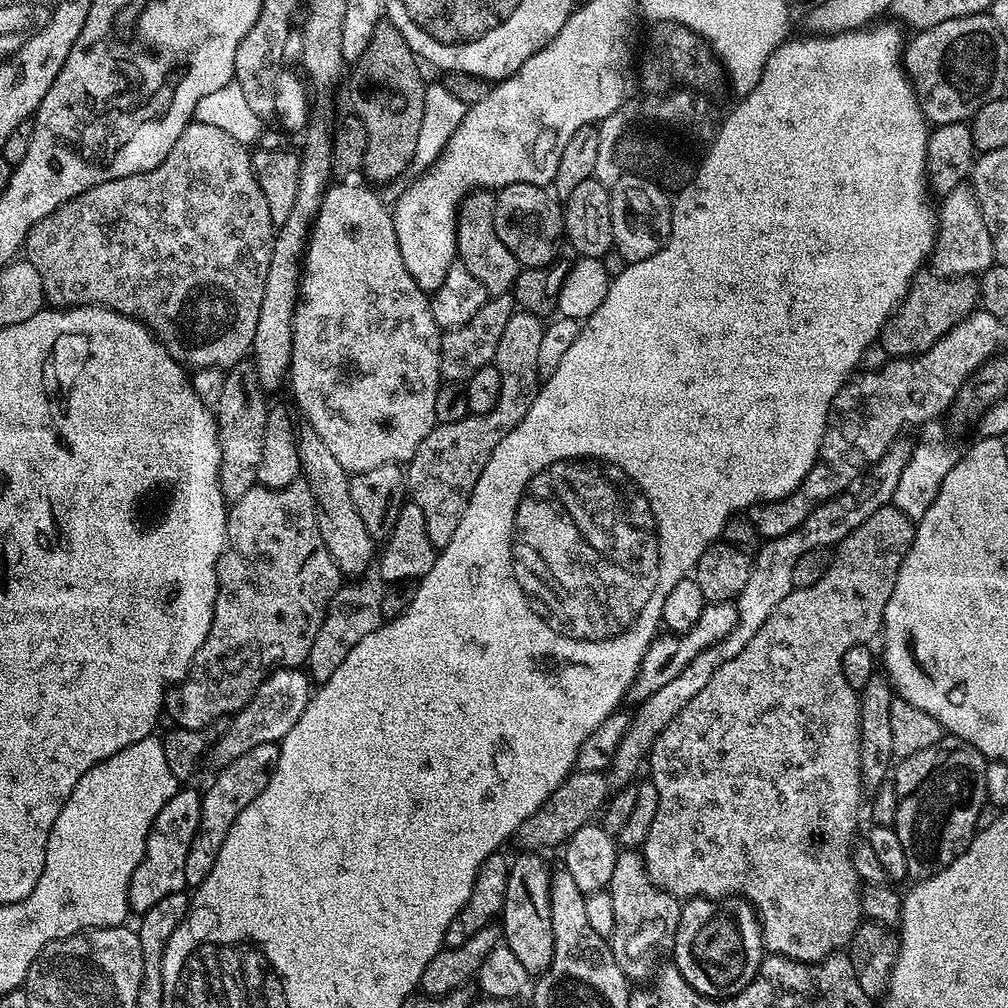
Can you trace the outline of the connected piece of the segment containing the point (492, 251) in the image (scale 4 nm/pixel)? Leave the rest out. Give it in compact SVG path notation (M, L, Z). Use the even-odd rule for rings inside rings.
M477 190L464 197L464 201L460 204L460 211L456 213L456 254L459 263L464 264L466 270L470 270L470 274L474 274L474 278L478 278L478 282L482 282L489 297L511 293L516 283L516 276L522 271L522 266L514 258L514 254L510 254L510 250L506 250L506 246L502 243L502 238L498 238L498 230L494 230L495 205L495 191Z

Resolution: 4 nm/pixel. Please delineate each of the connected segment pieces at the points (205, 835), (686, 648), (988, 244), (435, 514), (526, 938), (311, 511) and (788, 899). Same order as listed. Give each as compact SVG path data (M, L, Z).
M279 743L256 745L252 749L246 750L241 757L234 758L228 764L223 765L218 771L220 773L217 774L216 781L208 789L203 789L200 801L200 825L190 842L190 854L186 854L186 885L202 884L205 878L212 875L214 862L218 862L218 854L222 850L222 842L226 842L226 834L230 834L230 826L234 826L238 814L242 814L242 810L246 810L246 806L250 806L250 802L254 802L254 798L258 798L258 794L262 794L266 782L270 782L270 778L278 766L279 757Z
M721 600L719 602L708 602L704 606L704 615L702 617L702 629L704 628L704 641L700 641L699 631L693 630L683 634L660 634L653 640L651 646L646 650L646 654L640 663L640 671L632 679L632 684L628 687L626 696L633 705L640 705L650 694L654 694L670 678L674 678L677 670L684 667L685 663L692 659L697 652L701 652L704 647L709 648L719 644L721 638L730 634L737 622L738 610L735 603L730 600Z
M965 182L954 186L950 194L939 201L938 227L934 237L934 247L930 253L930 264L937 273L949 278L985 272L994 263L992 235L984 221L980 203L971 183Z
M517 310L512 313L510 322L506 322L506 330L502 334L502 339L498 341L496 351L495 366L498 374L502 374L502 394L498 398L498 406L486 414L477 416L469 414L458 422L449 424L437 424L422 438L422 446L412 455L411 460L406 464L406 492L410 497L411 503L422 510L426 517L426 530L430 534L430 542L437 550L443 550L454 538L454 530L458 530L458 522L462 522L462 514L466 514L466 506L470 502L470 494L476 492L478 478L484 476L486 462L492 460L494 446L522 422L524 415L534 406L534 398L539 394L542 387L542 377L538 374L538 350L542 343L545 321L532 312Z
M521 851L517 860L511 861L508 870L508 885L502 913L502 940L514 952L515 957L526 966L531 974L543 974L552 965L554 958L554 926L550 922L550 878L552 872L543 860L544 856L535 851Z
M303 478L285 488L251 488L229 507L228 539L224 553L216 562L216 605L212 608L212 628L198 654L194 654L187 681L188 696L198 715L208 716L216 707L236 714L250 703L266 674L278 668L300 668L307 661L328 604L342 587L341 570L330 550L326 550L326 542L322 542L316 510L308 482Z
M874 510L846 539L835 545L828 572L814 582L814 586L793 588L766 618L766 622L746 642L742 654L727 660L710 682L682 706L682 710L662 730L648 753L647 767L652 767L651 784L658 790L658 810L651 823L650 833L642 845L644 863L653 881L678 898L726 898L743 896L757 911L764 935L765 947L775 955L788 956L804 963L817 963L831 953L849 944L861 923L860 879L853 868L851 849L860 812L860 776L862 777L862 751L860 752L860 700L857 689L846 682L842 674L842 658L850 646L868 644L877 639L884 627L886 602L890 602L894 582L902 562L916 536L916 524L904 512Z

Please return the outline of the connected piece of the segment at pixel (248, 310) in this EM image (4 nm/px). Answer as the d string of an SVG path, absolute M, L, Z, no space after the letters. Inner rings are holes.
M193 122L186 126L186 130L182 130L182 138L174 142L174 150L170 150L170 154L166 154L166 158L154 170L102 182L46 214L46 218L29 228L22 252L41 275L44 298L49 305L60 310L85 306L112 308L147 326L161 346L189 369L227 370L252 351L254 330L258 326L258 310L262 310L262 290L266 290L266 270L270 270L273 235L270 208L253 168L253 153L249 145L238 142L238 138L232 138L226 130L220 130L218 126Z

